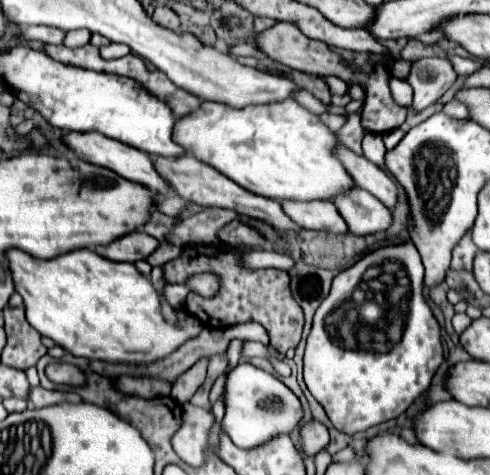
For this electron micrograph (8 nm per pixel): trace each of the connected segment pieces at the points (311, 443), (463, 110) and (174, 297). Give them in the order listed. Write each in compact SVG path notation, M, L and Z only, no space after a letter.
M313 420L301 428L301 438L303 438L305 456L315 456L321 448L325 448L329 444L327 428L317 420Z
M457 100L447 102L447 104L443 106L443 112L445 112L447 116L451 116L451 118L459 118L459 120L469 118L469 110L467 110L467 106L461 104L461 102L457 102Z
M165 284L163 288L163 298L175 308L175 310L185 310L185 298L189 290L183 284Z

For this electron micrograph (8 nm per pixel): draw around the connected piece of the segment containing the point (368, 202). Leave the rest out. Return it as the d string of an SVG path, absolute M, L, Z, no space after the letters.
M355 188L351 196L345 196L343 200L335 202L339 214L343 216L343 220L347 220L347 226L357 236L385 232L393 224L391 212L367 190Z

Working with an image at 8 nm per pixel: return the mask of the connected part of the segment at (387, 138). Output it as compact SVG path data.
M395 128L395 130L391 130L391 132L385 132L385 134L383 134L385 147L389 148L389 150L391 150L391 148L395 148L404 136L405 132L403 132L401 128Z

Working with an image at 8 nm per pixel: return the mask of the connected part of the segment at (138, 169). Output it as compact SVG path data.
M69 132L65 136L65 142L67 146L85 162L91 162L91 164L97 164L97 166L103 166L103 168L109 168L113 170L115 174L119 174L121 178L125 180L131 180L135 184L141 184L145 188L149 188L151 192L159 194L159 196L167 196L171 190L169 190L169 184L167 180L155 170L155 162L151 156L147 156L147 152L139 152L123 142L117 142L117 140L111 140L107 136L99 136L99 132L87 132L87 134L81 134L81 132Z

